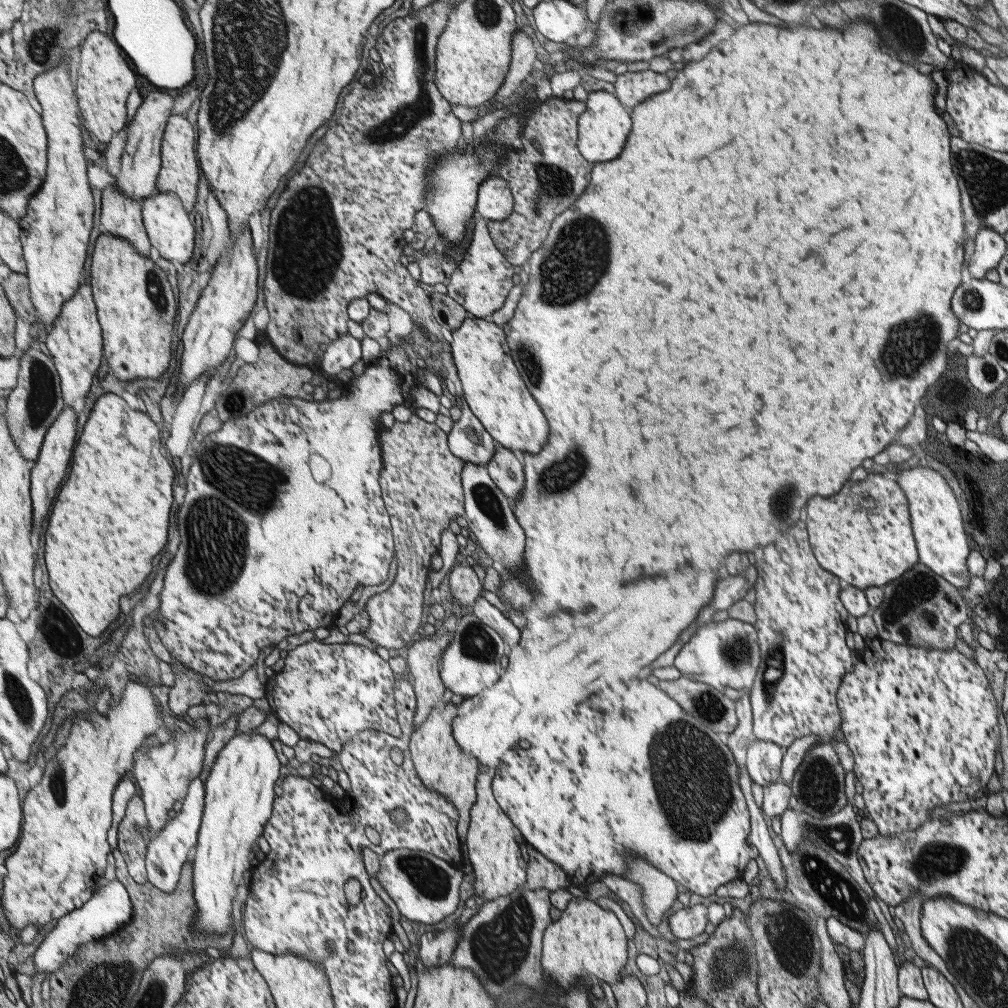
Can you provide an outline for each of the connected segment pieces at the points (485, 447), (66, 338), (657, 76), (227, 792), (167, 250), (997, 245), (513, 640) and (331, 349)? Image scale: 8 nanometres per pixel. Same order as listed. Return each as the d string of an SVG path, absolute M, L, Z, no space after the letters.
M464 404L462 417L453 423L447 440L451 451L462 460L477 465L486 464L492 458L498 443L470 409Z
M90 282L84 283L76 296L69 300L63 314L55 322L45 336L49 352L55 357L55 363L63 378L63 391L70 407L76 406L78 400L86 400L92 392L98 370L106 360L103 324L99 317L99 306L95 301L95 293Z
M626 71L617 76L614 93L629 109L643 103L647 98L667 91L671 86L666 74L651 71Z
M239 732L236 738L224 748L218 757L218 763L210 775L207 784L207 807L199 845L193 853L195 864L195 897L199 904L199 917L195 929L211 934L227 934L234 926L234 900L238 896L238 888L244 883L246 872L254 869L250 854L260 840L260 834L265 836L267 824L275 815L276 799L280 791L276 788L282 778L282 762L278 758L277 748L273 740L262 734Z
M157 192L152 197L144 200L144 216L149 235L153 246L155 246L162 257L170 261L178 261L183 264L190 262L194 252L196 252L196 238L198 230L190 218L187 205L184 204L183 197L177 192Z
M982 227L973 238L975 253L969 260L968 274L977 279L984 279L988 270L997 268L1007 249L1007 242L998 231Z
M482 595L473 604L473 615L486 626L496 631L508 645L516 645L520 640L520 629L518 629L502 612L494 607Z
M350 334L341 336L330 343L322 354L323 370L330 376L342 374L344 370L354 368L362 359L360 340Z

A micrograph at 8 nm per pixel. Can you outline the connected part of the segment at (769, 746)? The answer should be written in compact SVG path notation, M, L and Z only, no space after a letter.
M757 738L751 742L746 756L746 768L753 782L760 786L768 786L779 780L785 751L775 742Z

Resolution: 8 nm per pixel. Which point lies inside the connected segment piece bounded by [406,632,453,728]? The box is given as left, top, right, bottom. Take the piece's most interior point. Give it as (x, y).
(424, 655)

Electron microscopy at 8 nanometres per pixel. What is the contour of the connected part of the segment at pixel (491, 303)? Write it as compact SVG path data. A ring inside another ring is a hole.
M485 218L476 220L473 237L464 259L452 273L450 282L446 284L447 296L450 296L455 302L459 302L469 312L470 316L482 319L502 308L508 293L514 286L512 278L519 270L515 265L510 264L496 248L490 236L488 221Z

